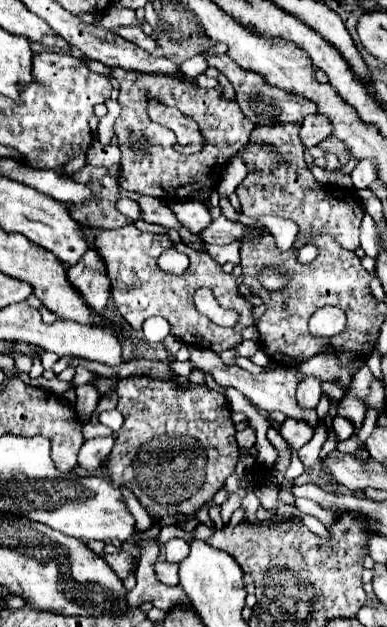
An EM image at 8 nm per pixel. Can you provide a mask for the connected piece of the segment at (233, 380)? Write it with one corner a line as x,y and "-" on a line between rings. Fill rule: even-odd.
191,348
191,362
193,362
193,368
201,368
203,372
211,372
215,382
221,384
221,386
233,386
237,388
243,396
249,398
249,402
253,406
257,406
259,410
265,410
265,412
273,412
273,410
279,410
283,412
285,416
291,416
291,418
301,418
301,420
309,420
309,424
317,426
317,414
315,410
313,412
301,412
301,408
297,408
297,400
295,400
295,386
297,386
297,380
295,380
295,368
285,368
285,366
279,366
275,368
273,372
267,372
267,374
251,374
243,368
237,368
237,366
225,366
217,354
213,354
211,350
201,350
201,348

